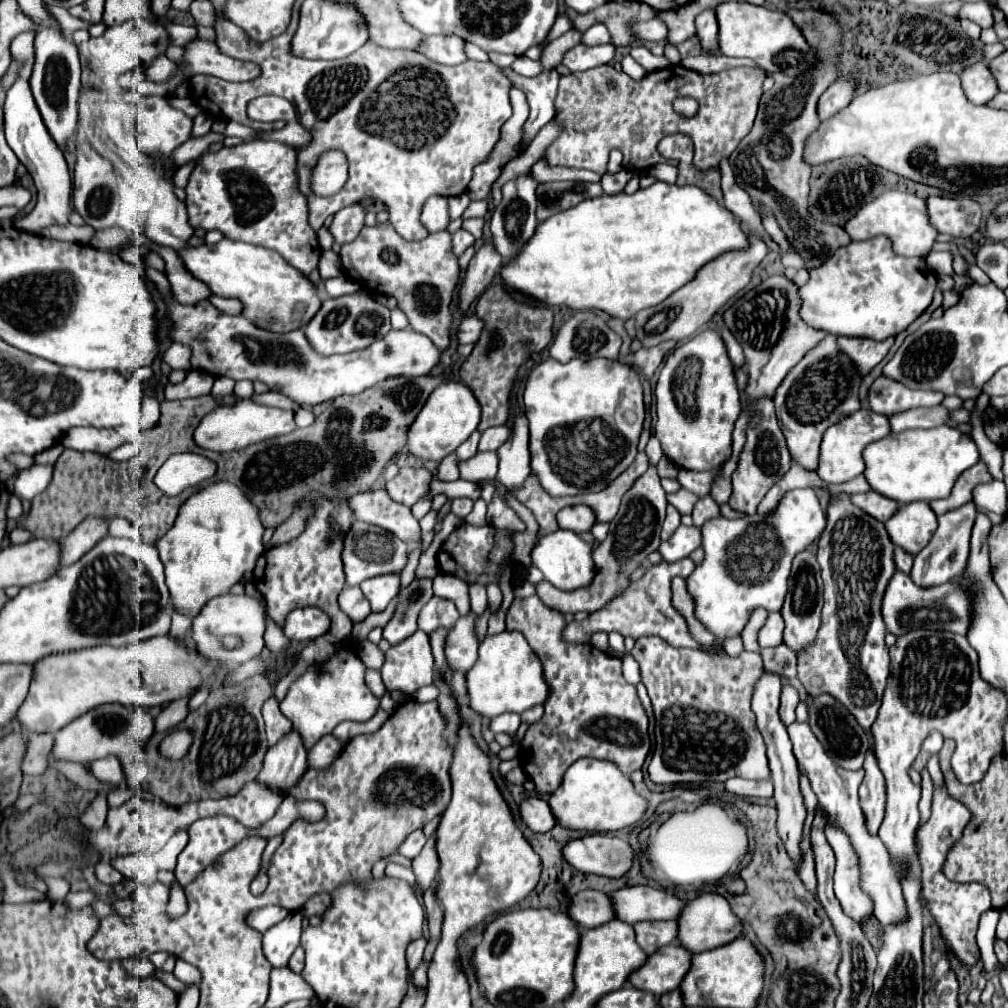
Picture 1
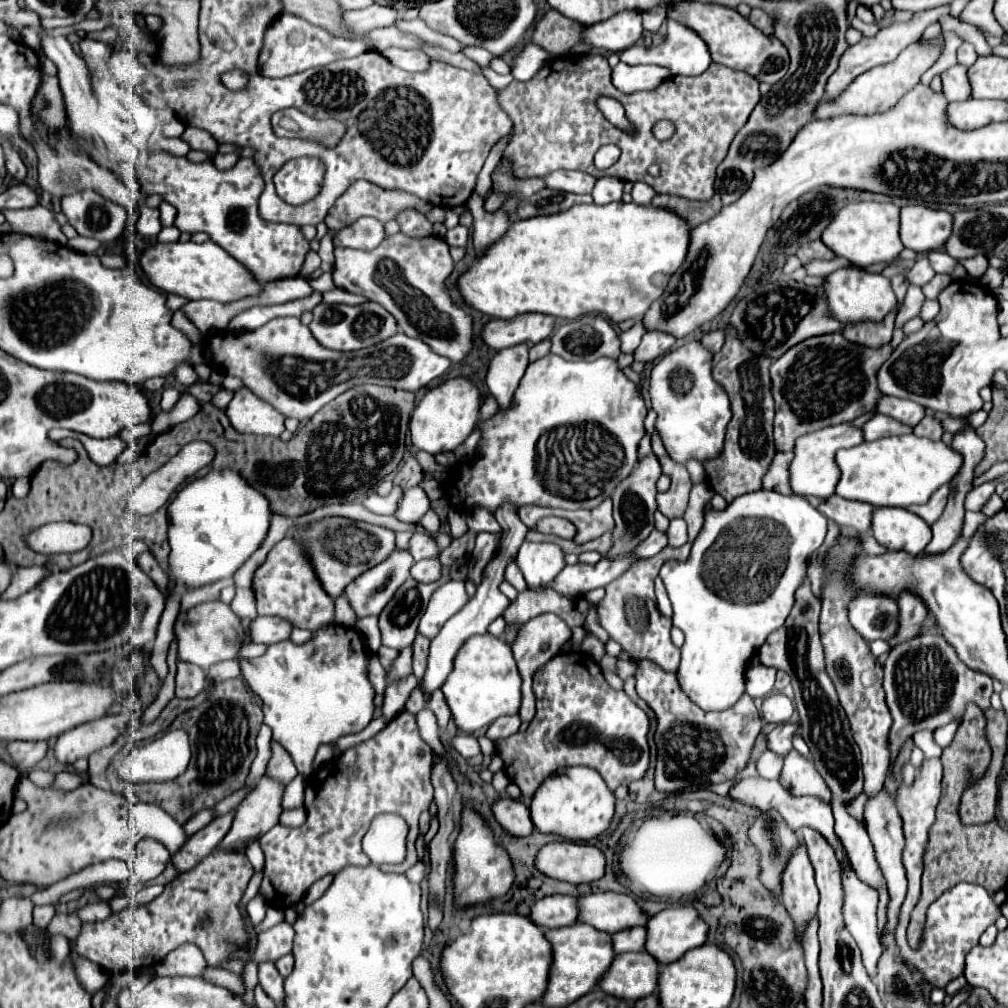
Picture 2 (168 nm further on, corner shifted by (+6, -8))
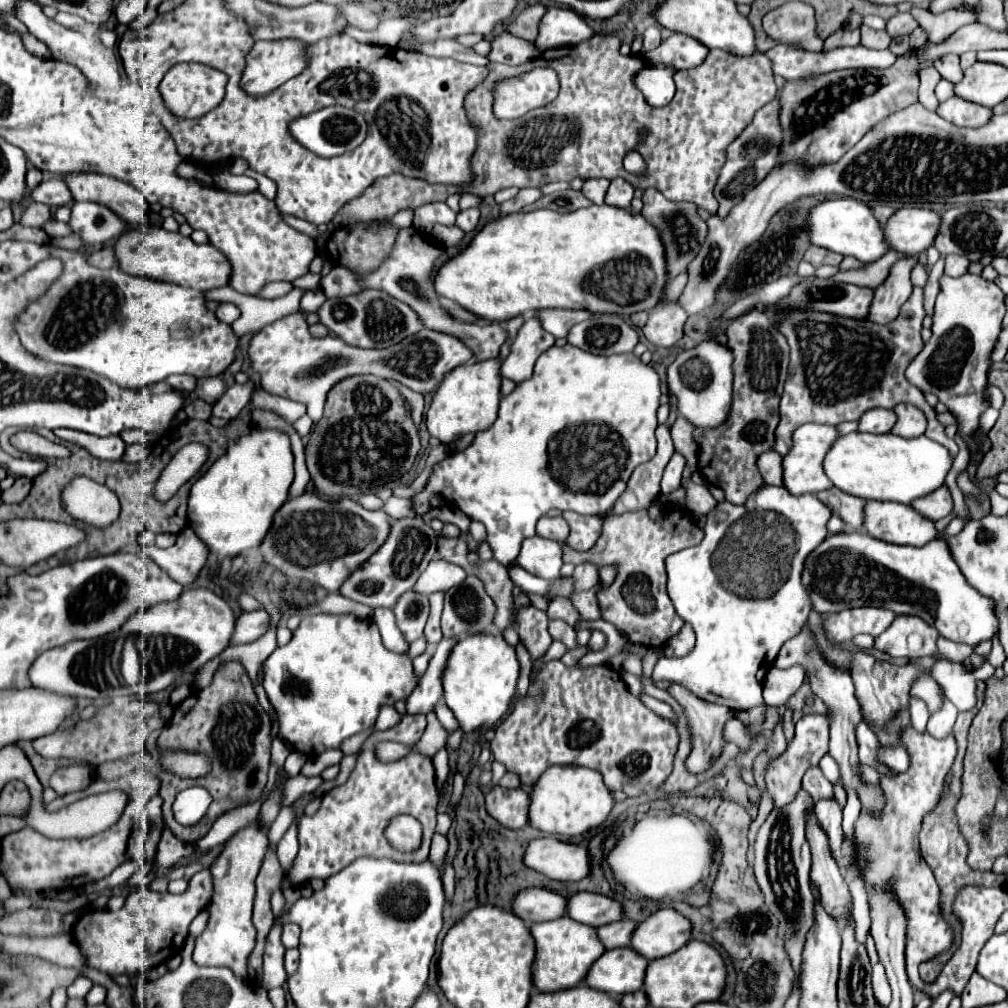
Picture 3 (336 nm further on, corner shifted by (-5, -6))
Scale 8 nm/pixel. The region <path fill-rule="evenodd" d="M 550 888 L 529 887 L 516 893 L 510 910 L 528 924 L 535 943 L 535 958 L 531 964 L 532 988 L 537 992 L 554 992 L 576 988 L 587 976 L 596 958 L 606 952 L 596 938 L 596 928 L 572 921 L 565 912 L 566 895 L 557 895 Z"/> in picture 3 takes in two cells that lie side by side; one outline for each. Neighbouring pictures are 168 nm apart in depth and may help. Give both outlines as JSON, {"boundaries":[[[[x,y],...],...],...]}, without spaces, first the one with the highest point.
{"boundaries":[[[[529,887],[516,893],[510,910],[525,924],[551,921],[566,915],[566,895],[557,895],[550,888]]],[[[558,917],[551,921],[528,924],[529,934],[535,943],[535,958],[531,964],[532,988],[537,992],[554,992],[576,988],[587,976],[587,970],[596,958],[606,952],[596,938],[596,928]]]]}

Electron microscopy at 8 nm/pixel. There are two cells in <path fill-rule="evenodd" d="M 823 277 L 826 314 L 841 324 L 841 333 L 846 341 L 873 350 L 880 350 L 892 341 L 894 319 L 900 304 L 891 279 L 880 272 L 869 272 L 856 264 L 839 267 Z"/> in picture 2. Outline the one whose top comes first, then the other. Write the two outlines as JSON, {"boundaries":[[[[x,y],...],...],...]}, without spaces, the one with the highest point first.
{"boundaries":[[[[850,264],[847,267],[839,267],[823,277],[826,314],[829,318],[836,319],[842,327],[855,323],[883,322],[884,318],[896,313],[900,307],[891,279],[880,272],[869,272],[859,265]]],[[[896,313],[889,314],[884,318],[883,322],[878,323],[855,323],[842,327],[843,338],[857,346],[873,348],[880,350],[883,345],[887,345],[892,341]]]]}

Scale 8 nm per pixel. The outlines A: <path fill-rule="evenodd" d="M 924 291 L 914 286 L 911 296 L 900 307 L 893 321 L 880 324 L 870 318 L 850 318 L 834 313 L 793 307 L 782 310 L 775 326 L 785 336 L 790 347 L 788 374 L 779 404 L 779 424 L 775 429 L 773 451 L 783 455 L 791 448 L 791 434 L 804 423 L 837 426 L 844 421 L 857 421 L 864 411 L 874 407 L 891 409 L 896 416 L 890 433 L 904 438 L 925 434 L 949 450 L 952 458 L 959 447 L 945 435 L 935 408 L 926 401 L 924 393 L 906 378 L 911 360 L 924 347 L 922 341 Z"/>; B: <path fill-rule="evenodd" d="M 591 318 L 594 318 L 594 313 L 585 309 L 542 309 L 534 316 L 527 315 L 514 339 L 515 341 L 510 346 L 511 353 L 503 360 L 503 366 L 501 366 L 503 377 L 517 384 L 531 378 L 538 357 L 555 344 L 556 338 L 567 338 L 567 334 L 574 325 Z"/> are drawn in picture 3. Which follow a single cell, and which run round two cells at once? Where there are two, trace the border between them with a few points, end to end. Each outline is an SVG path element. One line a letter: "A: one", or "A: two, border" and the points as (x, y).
A: two, border (892, 410), (903, 401), (916, 406), (927, 421), (925, 433)
B: two, border (534, 315), (538, 318), (541, 325), (556, 337)

